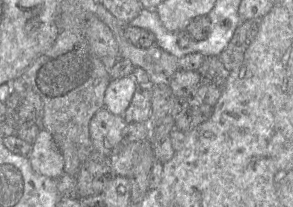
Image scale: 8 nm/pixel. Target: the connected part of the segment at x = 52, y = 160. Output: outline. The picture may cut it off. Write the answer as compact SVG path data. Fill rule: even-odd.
M41 129L28 156L33 171L37 174L59 179L64 172L64 158L51 134Z

